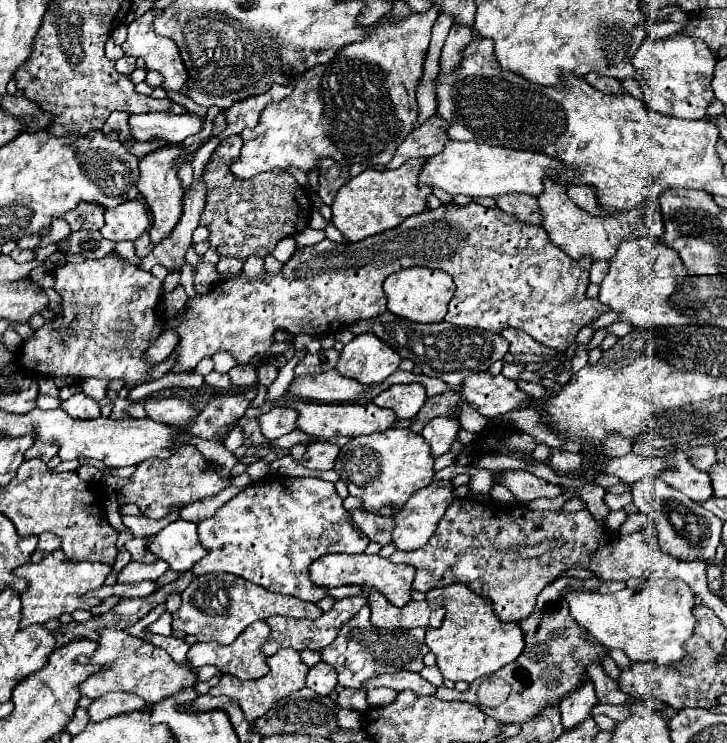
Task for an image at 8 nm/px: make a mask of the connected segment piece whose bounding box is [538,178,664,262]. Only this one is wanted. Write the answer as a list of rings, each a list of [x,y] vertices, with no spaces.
[[[546,178],[544,182],[544,192],[538,196],[538,202],[542,206],[542,214],[544,214],[544,222],[542,228],[548,232],[550,242],[554,242],[554,246],[558,246],[560,250],[564,250],[570,258],[580,260],[582,256],[592,258],[592,262],[610,262],[620,246],[620,242],[630,240],[630,238],[644,238],[644,236],[654,236],[654,238],[662,238],[664,234],[664,222],[662,222],[662,212],[660,206],[646,206],[640,210],[632,210],[630,214],[614,214],[614,218],[610,216],[592,216],[590,212],[582,210],[580,206],[576,206],[562,184]]]

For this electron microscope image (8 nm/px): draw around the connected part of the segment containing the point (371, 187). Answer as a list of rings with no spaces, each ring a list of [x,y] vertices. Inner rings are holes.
[[[414,158],[404,162],[398,170],[364,170],[356,178],[348,180],[338,194],[334,196],[332,206],[332,224],[344,234],[350,242],[360,242],[366,236],[374,236],[396,228],[400,222],[418,214],[426,208],[426,196],[430,188],[418,188],[418,176],[422,172],[424,158]]]

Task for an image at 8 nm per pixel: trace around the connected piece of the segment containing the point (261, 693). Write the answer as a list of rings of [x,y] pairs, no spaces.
[[[280,650],[278,654],[268,658],[268,666],[270,666],[270,672],[264,678],[260,678],[260,680],[238,680],[236,676],[224,674],[220,678],[220,682],[214,688],[210,688],[210,694],[214,694],[214,696],[222,696],[224,694],[228,698],[234,698],[240,704],[240,708],[244,712],[244,718],[248,722],[252,722],[254,718],[266,714],[280,698],[286,698],[288,694],[292,694],[296,690],[302,690],[306,686],[304,682],[306,682],[308,670],[310,670],[302,662],[300,652],[296,652],[296,650]]]

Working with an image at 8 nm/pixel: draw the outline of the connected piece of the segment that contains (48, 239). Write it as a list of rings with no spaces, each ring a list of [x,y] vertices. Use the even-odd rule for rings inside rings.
[[[58,218],[56,222],[52,222],[50,232],[48,232],[46,236],[42,236],[40,246],[48,246],[48,244],[52,244],[52,242],[60,242],[60,240],[64,240],[70,232],[72,232],[72,230],[70,230],[68,222],[66,222],[66,220],[62,220],[62,218]]]

